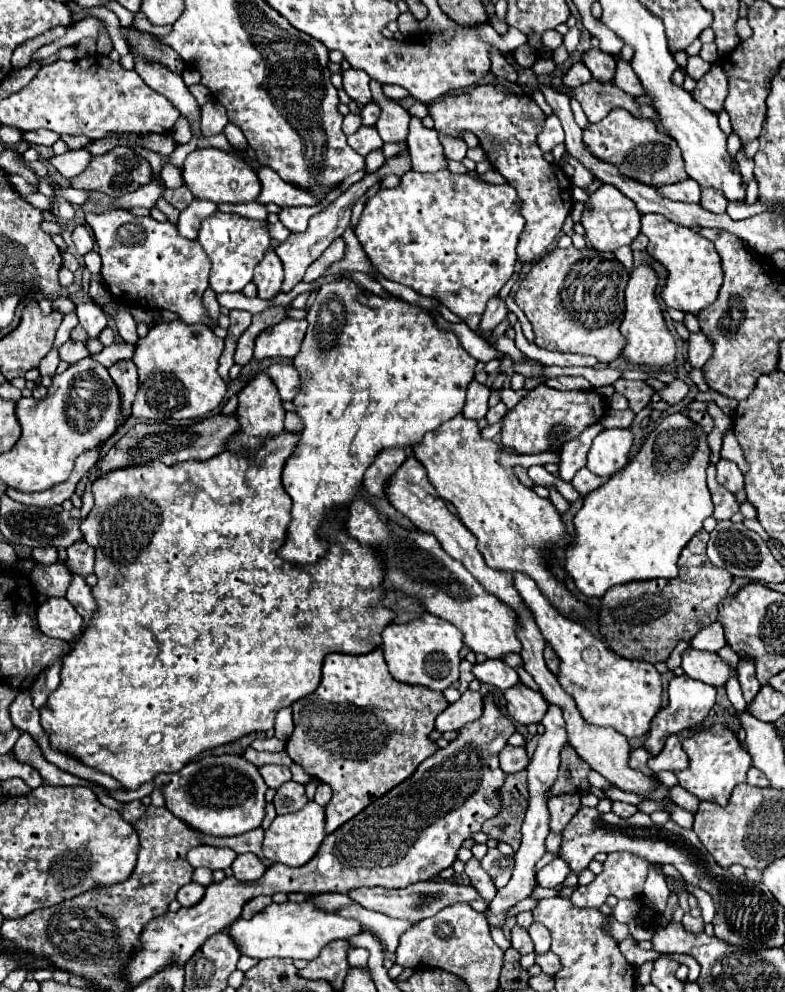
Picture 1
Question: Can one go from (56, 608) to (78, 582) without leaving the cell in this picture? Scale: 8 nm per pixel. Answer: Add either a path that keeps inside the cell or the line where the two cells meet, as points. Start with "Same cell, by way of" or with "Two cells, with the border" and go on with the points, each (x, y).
Two cells, with the border (66, 598), (67, 601), (70, 601), (73, 604), (75, 611), (78, 611), (79, 615), (83, 618), (82, 631)

